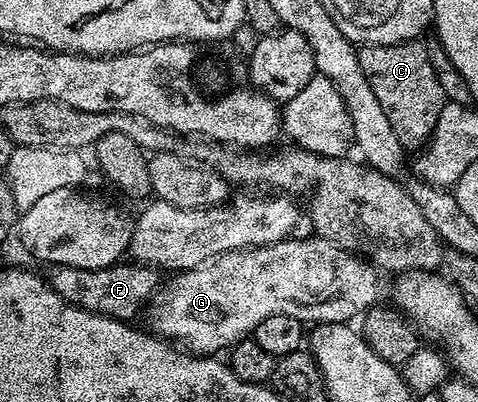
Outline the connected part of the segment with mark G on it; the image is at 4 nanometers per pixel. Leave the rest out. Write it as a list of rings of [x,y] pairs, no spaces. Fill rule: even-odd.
[[[315,234],[307,235],[301,240],[289,238],[261,248],[234,250],[193,268],[183,269],[152,296],[146,308],[147,327],[169,342],[188,340],[187,351],[210,356],[220,354],[220,351],[223,353],[240,340],[251,337],[258,322],[262,322],[262,318],[270,318],[270,314],[286,314],[308,326],[342,324],[355,321],[356,315],[359,317],[381,303],[380,295],[384,292],[380,285],[381,273],[373,265],[334,242],[323,240]]]

